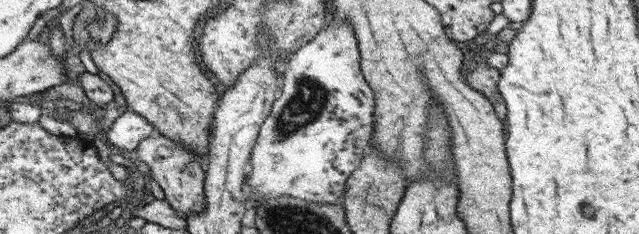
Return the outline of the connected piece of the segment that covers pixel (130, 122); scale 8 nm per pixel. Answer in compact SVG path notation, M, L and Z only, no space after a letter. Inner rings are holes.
M128 110L111 124L108 132L105 132L107 145L115 152L133 154L133 150L138 148L140 141L152 133L153 129L154 127L147 124L145 118L138 116L132 110Z

